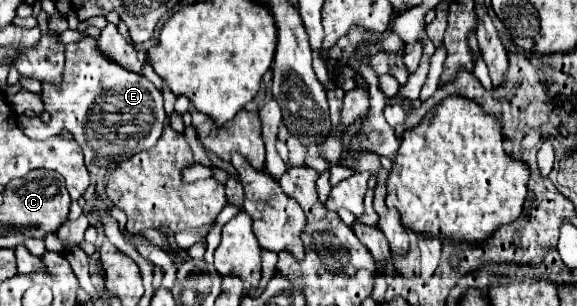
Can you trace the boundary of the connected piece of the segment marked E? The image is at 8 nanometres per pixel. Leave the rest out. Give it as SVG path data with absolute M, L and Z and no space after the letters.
M83 36L79 42L65 46L63 80L61 84L43 84L41 100L45 104L45 110L49 112L49 122L42 122L36 115L28 117L22 114L17 117L17 121L23 132L31 139L42 141L67 130L69 134L73 134L75 142L81 146L85 164L97 164L97 166L119 164L123 160L129 160L133 154L141 150L153 148L159 136L163 134L163 126L167 118L163 112L163 94L143 74L127 72L125 68L119 68L119 64L111 64L107 56L99 56L97 40L91 36Z

